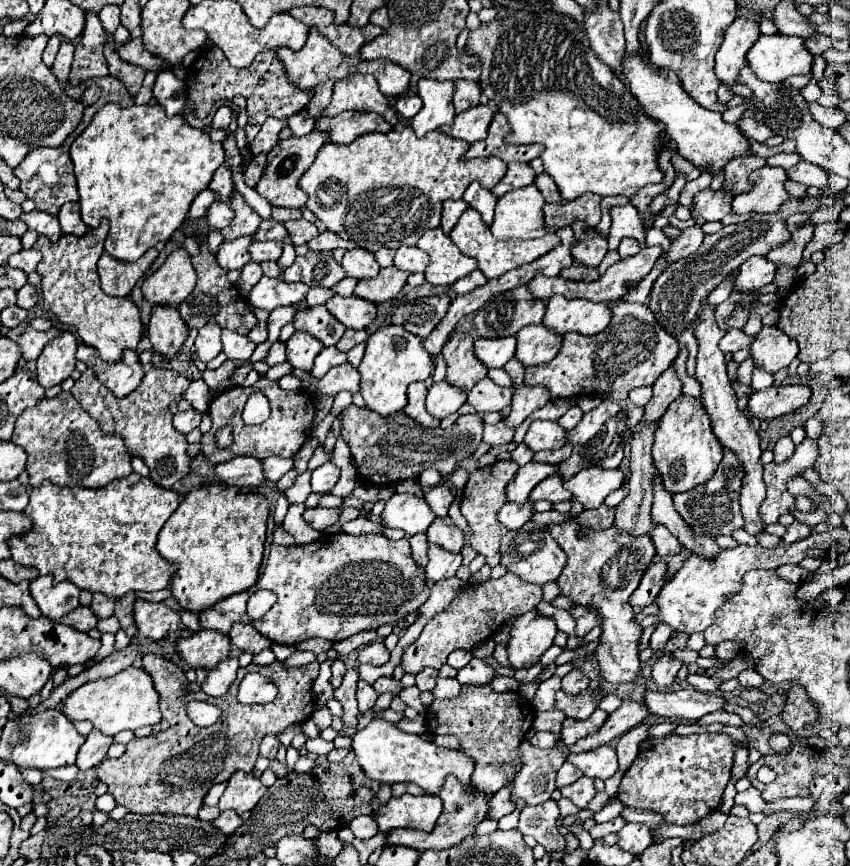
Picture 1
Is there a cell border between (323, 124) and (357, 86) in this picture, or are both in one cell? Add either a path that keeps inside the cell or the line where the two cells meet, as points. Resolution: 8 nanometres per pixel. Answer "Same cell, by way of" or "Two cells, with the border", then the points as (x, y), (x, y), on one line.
Two cells, with the border (320, 117), (333, 117), (349, 110), (376, 112), (387, 122), (390, 122), (391, 128)

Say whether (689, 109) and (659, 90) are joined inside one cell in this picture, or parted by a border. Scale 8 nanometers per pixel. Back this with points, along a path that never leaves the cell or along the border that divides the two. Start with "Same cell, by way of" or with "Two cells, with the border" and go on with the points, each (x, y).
Same cell, by way of (664, 107)

